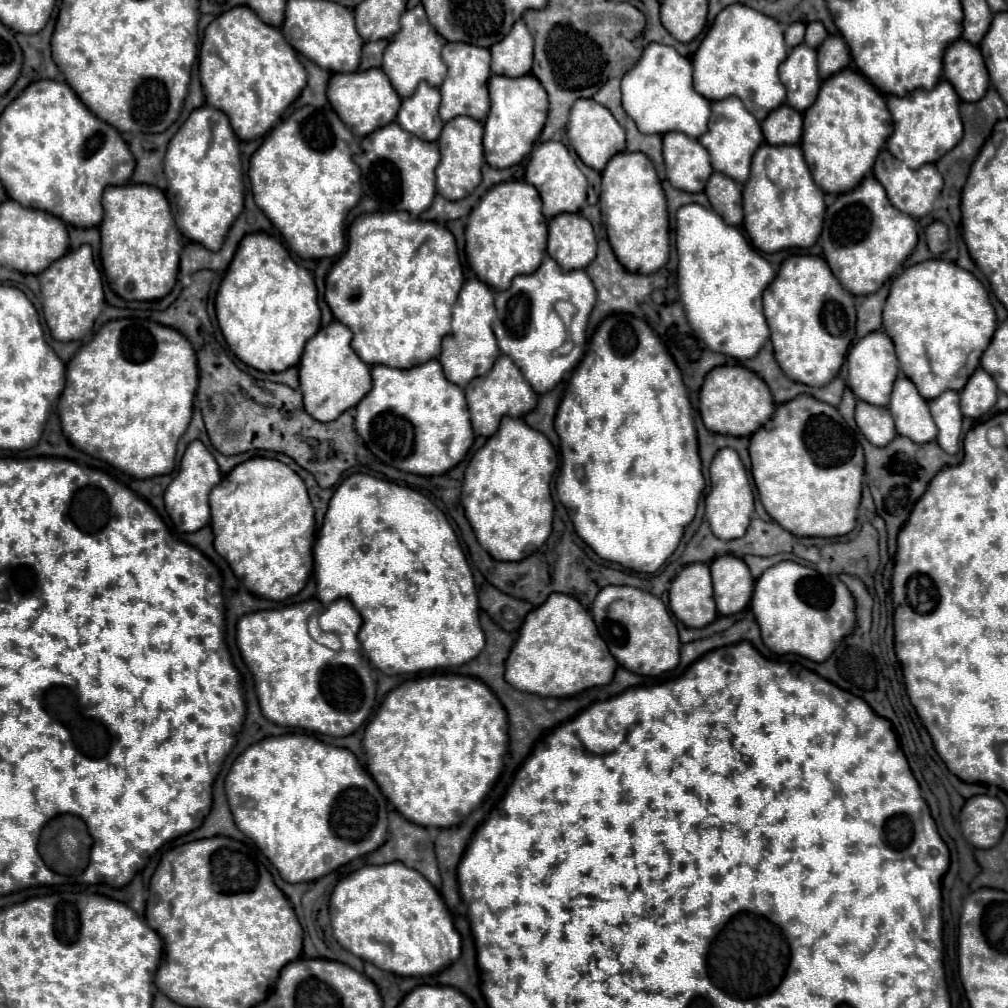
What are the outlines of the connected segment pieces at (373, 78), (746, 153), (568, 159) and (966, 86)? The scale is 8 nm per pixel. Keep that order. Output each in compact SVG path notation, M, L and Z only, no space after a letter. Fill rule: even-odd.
M370 68L354 74L332 74L326 96L334 112L342 118L342 122L346 122L346 126L350 126L350 130L354 130L354 136L358 138L394 122L400 108L400 96L380 68Z
M734 96L712 102L712 114L710 114L710 122L708 122L708 132L702 134L698 140L702 142L702 146L706 146L714 170L734 178L736 182L746 182L746 178L750 174L752 154L764 142L758 120Z
M556 140L540 142L534 146L526 166L526 182L540 192L542 212L546 218L554 218L562 212L578 212L582 202L586 200L586 188L588 188L586 176L576 166L568 148Z
M964 38L954 40L944 52L944 78L954 86L960 100L980 100L988 90L988 74L978 46L970 46Z

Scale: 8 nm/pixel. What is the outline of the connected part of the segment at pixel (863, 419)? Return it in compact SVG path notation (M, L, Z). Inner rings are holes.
M858 400L854 418L856 418L858 430L874 446L886 446L896 436L894 420L892 420L888 408L884 408L884 406L872 406L868 402Z

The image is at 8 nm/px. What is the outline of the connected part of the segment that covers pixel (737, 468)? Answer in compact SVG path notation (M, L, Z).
M720 448L710 464L710 492L704 498L704 516L712 532L722 540L734 540L744 536L754 512L754 496L748 484L746 470L732 448Z

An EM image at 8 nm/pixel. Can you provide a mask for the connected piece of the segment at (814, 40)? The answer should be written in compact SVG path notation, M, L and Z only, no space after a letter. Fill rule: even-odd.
M810 22L810 24L806 26L804 44L810 46L810 48L818 48L826 36L828 36L828 34L826 34L826 28L824 28L822 22Z

